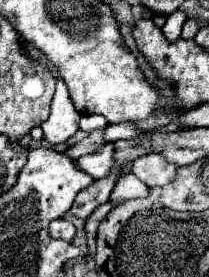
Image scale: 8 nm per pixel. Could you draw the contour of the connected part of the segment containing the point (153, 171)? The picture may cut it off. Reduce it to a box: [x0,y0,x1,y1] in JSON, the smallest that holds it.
[131,155,177,187]

